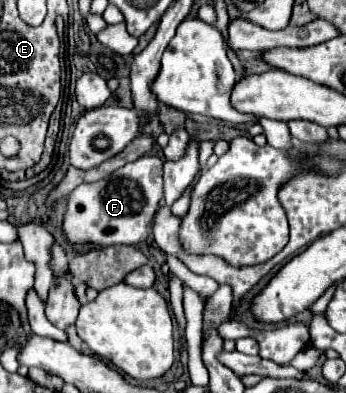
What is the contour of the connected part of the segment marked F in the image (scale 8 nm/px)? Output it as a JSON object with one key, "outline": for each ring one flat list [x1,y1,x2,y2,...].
{"outline":[[142,156,100,182,80,184,66,202,62,232,72,246,140,246,152,236,152,220,162,200,162,160]]}

